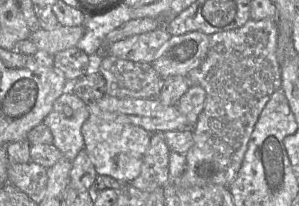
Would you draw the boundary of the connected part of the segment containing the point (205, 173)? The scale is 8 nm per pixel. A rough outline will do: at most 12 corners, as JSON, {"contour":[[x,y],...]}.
{"contour":[[278,24],[210,35],[177,186],[235,180],[281,88]]}

